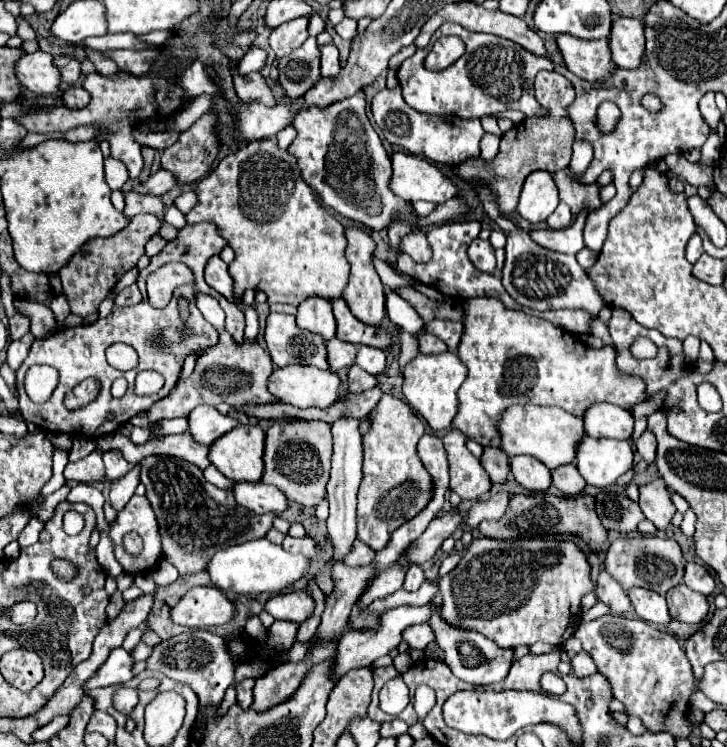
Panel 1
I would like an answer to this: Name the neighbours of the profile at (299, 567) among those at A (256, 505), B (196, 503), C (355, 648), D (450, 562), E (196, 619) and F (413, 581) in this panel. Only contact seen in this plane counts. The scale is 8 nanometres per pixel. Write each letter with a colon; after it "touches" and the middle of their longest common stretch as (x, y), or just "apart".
A: apart
B: touches (232, 545)
C: apart
D: apart
E: touches (220, 589)
F: apart

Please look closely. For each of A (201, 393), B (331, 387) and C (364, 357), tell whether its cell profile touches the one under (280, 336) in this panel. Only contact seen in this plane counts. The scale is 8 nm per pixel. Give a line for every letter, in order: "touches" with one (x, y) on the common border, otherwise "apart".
A: touches (270, 359)
B: touches (302, 364)
C: apart

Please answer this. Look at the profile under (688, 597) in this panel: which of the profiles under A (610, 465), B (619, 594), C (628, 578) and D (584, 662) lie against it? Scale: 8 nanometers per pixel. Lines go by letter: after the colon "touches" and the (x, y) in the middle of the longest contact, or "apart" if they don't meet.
A: apart
B: apart
C: touches (672, 588)
D: apart

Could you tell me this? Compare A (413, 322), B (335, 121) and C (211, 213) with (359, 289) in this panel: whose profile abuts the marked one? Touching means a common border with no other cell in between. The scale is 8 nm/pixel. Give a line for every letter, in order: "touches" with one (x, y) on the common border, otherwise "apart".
A: touches (385, 302)
B: touches (364, 226)
C: touches (347, 260)

